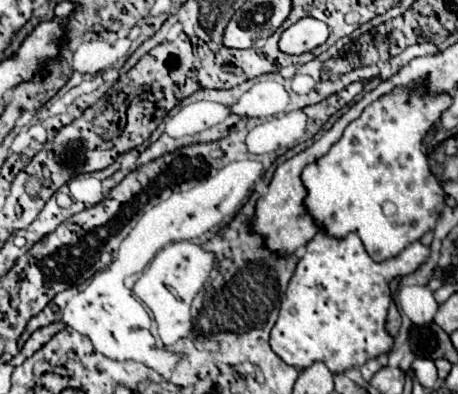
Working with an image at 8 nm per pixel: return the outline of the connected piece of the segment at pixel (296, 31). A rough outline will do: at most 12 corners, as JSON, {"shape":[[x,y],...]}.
{"shape":[[300,19],[282,33],[280,51],[312,51],[328,39],[322,21]]}

